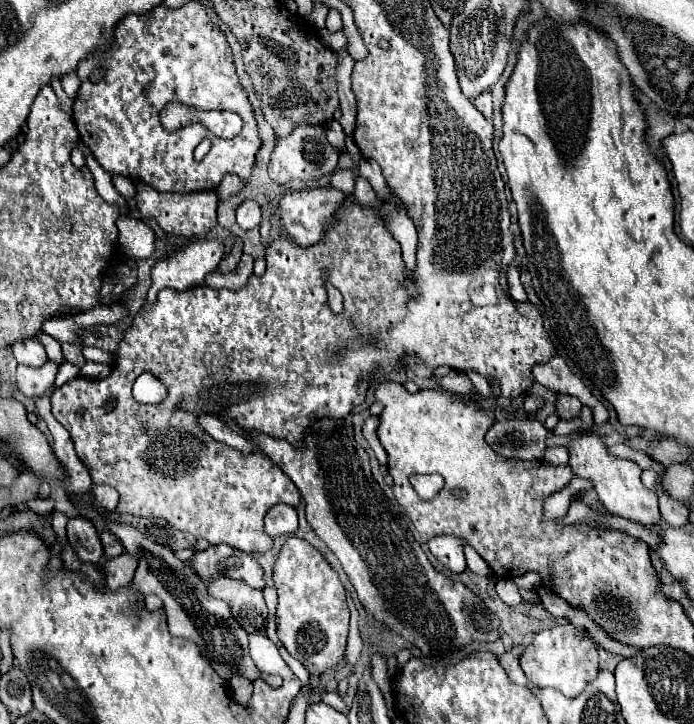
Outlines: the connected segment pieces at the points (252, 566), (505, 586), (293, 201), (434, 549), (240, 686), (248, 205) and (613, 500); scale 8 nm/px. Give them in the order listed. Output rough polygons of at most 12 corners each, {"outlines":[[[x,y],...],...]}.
{"outlines":[[[227,544],[193,558],[205,582],[223,574],[265,588],[261,564]],[[511,580],[497,582],[497,594],[505,604],[523,602]],[[337,188],[285,194],[281,230],[299,246],[323,238],[347,194]],[[455,536],[427,542],[431,554],[451,572],[467,568],[463,542]],[[236,671],[228,686],[233,697],[249,702],[251,683]],[[245,200],[237,208],[237,224],[243,230],[259,226],[257,200]],[[599,436],[569,444],[575,476],[595,484],[607,512],[661,522],[657,494],[635,462]]]}

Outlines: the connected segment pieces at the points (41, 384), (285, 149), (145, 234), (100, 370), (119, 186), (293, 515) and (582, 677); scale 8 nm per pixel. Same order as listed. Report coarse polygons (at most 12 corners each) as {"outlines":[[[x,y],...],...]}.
{"outlines":[[[57,364],[17,366],[17,388],[39,398],[53,388]],[[323,126],[277,138],[269,176],[283,186],[319,180],[339,152]],[[129,214],[117,220],[117,240],[129,258],[155,252],[155,234]],[[87,362],[81,368],[81,376],[107,378],[111,364]],[[113,175],[116,190],[125,198],[135,197],[131,179]],[[275,504],[265,516],[265,532],[275,538],[297,530],[297,512]],[[571,624],[535,632],[525,676],[575,698],[599,672],[597,646]]]}

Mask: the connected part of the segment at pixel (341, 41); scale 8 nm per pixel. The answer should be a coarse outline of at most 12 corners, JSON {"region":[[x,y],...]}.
{"region":[[323,28],[321,42],[331,50],[343,50],[347,38],[343,32]]}

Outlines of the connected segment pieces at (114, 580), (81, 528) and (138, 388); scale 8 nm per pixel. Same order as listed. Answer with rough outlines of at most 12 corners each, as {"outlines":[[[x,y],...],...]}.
{"outlines":[[[121,554],[103,564],[107,586],[131,584],[137,568],[133,554]],[[91,520],[67,522],[67,538],[83,562],[97,564],[103,546]],[[143,372],[132,395],[142,404],[159,404],[167,388],[153,374]]]}

